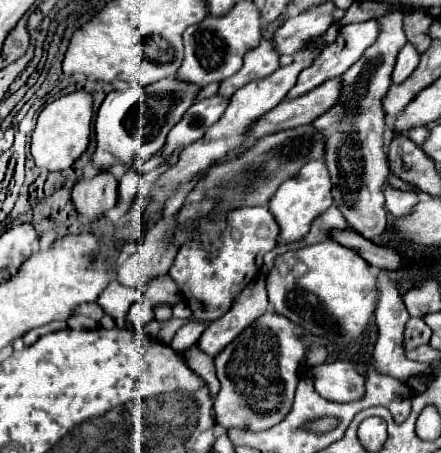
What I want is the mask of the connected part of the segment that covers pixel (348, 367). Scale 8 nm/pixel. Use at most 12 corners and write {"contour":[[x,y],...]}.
{"contour":[[352,362],[310,368],[316,392],[332,402],[364,394],[364,376]]}

